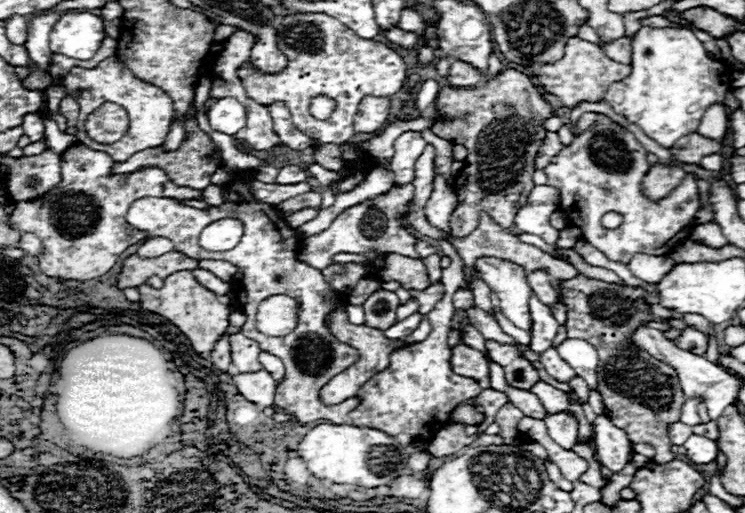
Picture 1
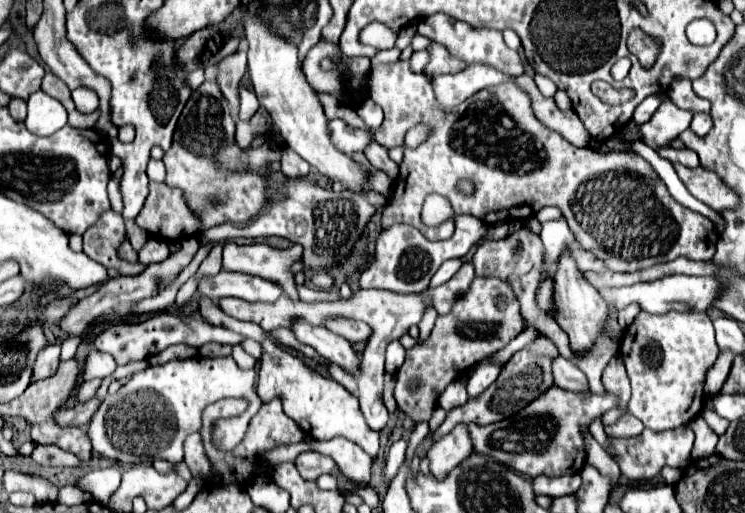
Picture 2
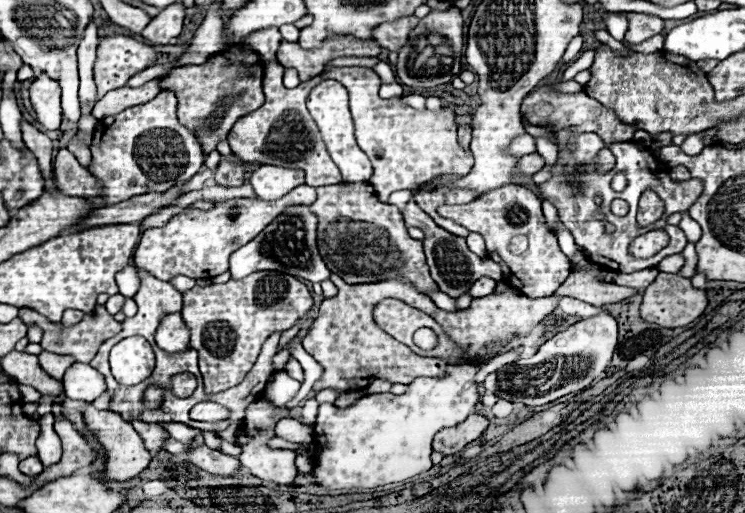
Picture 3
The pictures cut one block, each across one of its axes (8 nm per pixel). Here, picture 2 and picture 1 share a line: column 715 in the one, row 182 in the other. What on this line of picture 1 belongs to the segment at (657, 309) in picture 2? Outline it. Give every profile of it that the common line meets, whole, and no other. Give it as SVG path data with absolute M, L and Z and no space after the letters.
M284 166L284 168L280 168L278 178L276 178L278 184L298 184L298 182L306 182L306 180L308 180L308 174L300 166Z

